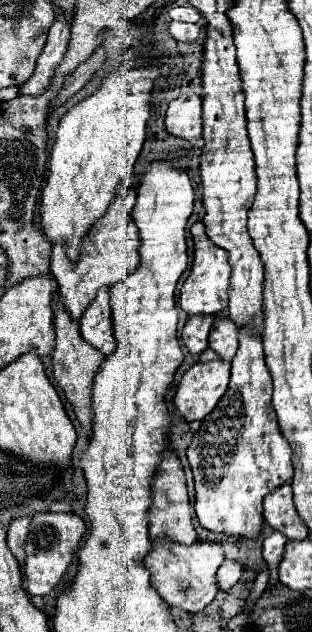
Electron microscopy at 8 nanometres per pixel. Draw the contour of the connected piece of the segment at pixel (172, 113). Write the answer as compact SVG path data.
M177 97L165 113L165 127L181 139L201 137L201 97Z

